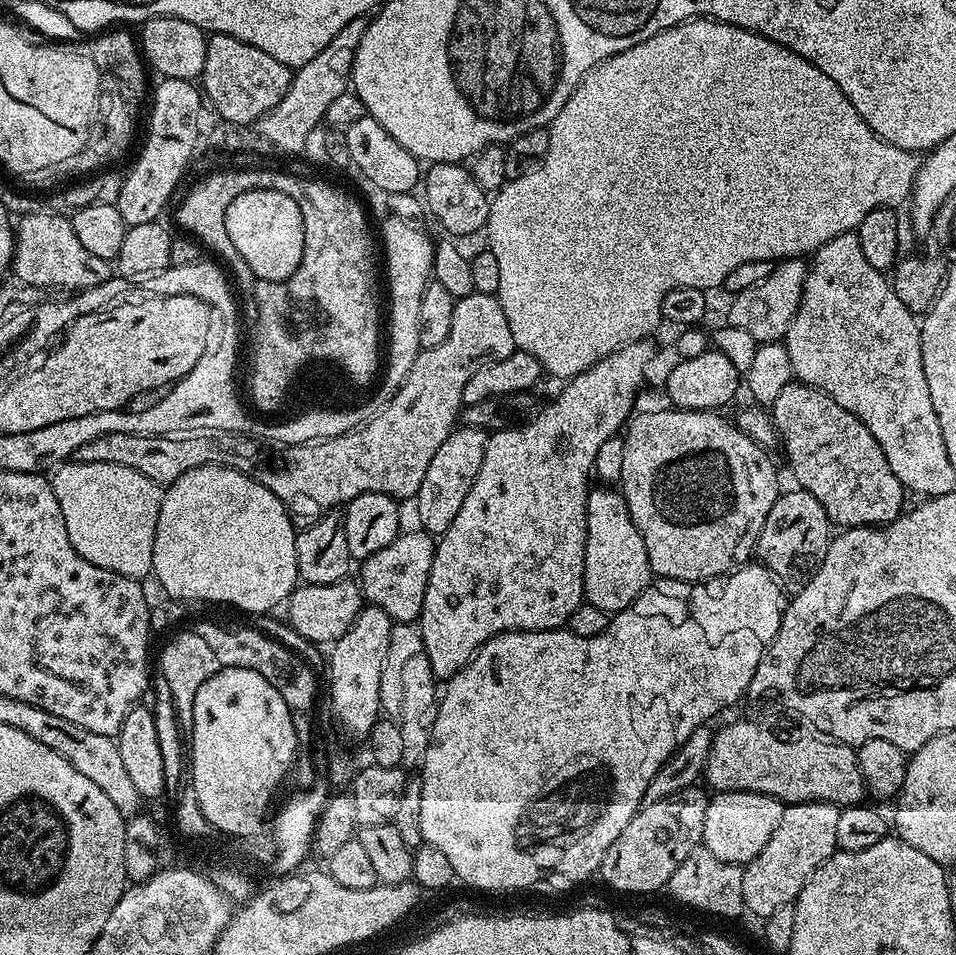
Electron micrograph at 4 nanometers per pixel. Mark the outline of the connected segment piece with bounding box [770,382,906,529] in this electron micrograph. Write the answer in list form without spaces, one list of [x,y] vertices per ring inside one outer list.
[[[788,383],[770,406],[770,415],[779,447],[784,447],[788,464],[800,483],[797,485],[822,502],[822,510],[826,510],[833,525],[840,524],[841,529],[883,526],[902,515],[906,489],[890,470],[882,446],[830,394],[809,384]]]

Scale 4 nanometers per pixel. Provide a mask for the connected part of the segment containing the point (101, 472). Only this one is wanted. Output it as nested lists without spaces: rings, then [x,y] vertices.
[[[64,462],[55,469],[55,472],[56,476],[51,477],[52,489],[58,498],[58,506],[62,506],[66,534],[70,534],[70,542],[74,550],[78,550],[82,558],[94,562],[94,566],[102,566],[106,570],[114,570],[118,574],[137,578],[149,575],[152,571],[152,551],[154,534],[158,526],[158,510],[162,506],[164,497],[161,485],[146,478],[146,474],[138,474],[138,470],[130,470],[130,466],[114,466],[110,462],[85,464]]]

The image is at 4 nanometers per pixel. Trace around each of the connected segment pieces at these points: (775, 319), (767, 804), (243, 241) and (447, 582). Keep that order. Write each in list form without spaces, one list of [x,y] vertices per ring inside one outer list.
[[[801,257],[775,263],[772,272],[764,280],[731,297],[727,323],[748,331],[757,344],[781,341],[787,335],[789,323],[800,305],[807,265],[807,261]]]
[[[716,792],[706,806],[706,822],[702,822],[702,847],[722,862],[748,864],[770,842],[770,834],[782,822],[786,805],[783,800],[757,792]]]
[[[259,188],[246,194],[238,194],[226,210],[226,231],[230,239],[246,258],[250,270],[260,280],[285,281],[302,262],[304,253],[304,223],[298,202],[278,190]]]
[[[651,339],[635,340],[632,344],[614,350],[606,358],[594,362],[582,374],[572,377],[563,385],[564,388],[548,405],[541,407],[535,414],[529,415],[523,422],[510,428],[493,431],[488,438],[486,458],[482,458],[482,470],[478,470],[478,478],[474,478],[474,486],[470,486],[470,494],[466,494],[466,502],[462,502],[462,510],[454,517],[454,522],[446,531],[439,533],[436,540],[436,553],[430,570],[430,578],[426,584],[426,594],[422,602],[418,631],[425,646],[426,658],[432,667],[435,679],[447,681],[458,670],[462,670],[472,656],[490,638],[503,632],[554,632],[563,629],[568,623],[570,614],[578,610],[578,606],[585,603],[584,594],[584,559],[586,558],[586,502],[590,491],[588,476],[593,475],[598,458],[598,449],[606,438],[617,435],[627,425],[634,409],[637,407],[636,395],[644,384],[644,371],[652,360]]]

